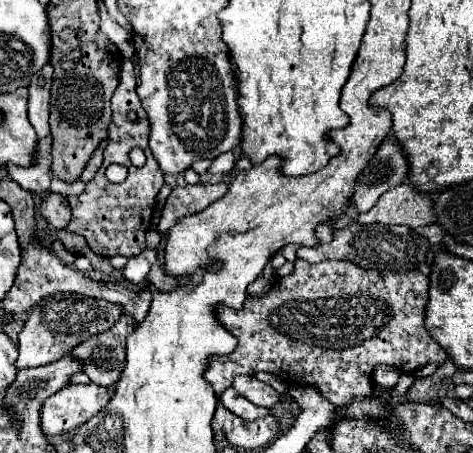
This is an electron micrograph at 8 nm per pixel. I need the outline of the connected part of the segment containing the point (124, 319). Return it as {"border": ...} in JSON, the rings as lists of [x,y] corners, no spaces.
{"border":[[[124,314],[106,332],[90,336],[82,344],[74,346],[70,356],[74,356],[80,364],[84,364],[84,374],[94,384],[112,386],[118,382],[124,370],[126,338],[132,330],[134,330],[134,318]]]}

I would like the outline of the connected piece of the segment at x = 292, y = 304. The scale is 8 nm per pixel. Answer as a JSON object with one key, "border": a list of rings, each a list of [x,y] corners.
{"border":[[[296,260],[294,272],[286,278],[278,278],[266,296],[248,296],[242,310],[232,310],[226,306],[218,308],[220,322],[238,338],[238,346],[232,354],[210,360],[210,368],[204,372],[204,378],[210,380],[218,396],[238,374],[250,376],[270,372],[288,386],[316,386],[334,406],[348,406],[356,400],[366,400],[372,396],[374,382],[370,374],[376,370],[376,366],[388,364],[400,372],[412,374],[428,362],[446,362],[448,354],[442,352],[442,348],[424,328],[426,304],[428,278],[418,270],[376,272],[342,260],[326,260],[318,264]]]}

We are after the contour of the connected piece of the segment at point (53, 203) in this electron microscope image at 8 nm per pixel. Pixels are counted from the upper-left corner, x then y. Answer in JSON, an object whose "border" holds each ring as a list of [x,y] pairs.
{"border":[[[50,192],[46,196],[46,200],[40,206],[40,212],[54,226],[54,230],[64,230],[72,218],[68,200],[60,194],[54,194],[54,192]]]}

